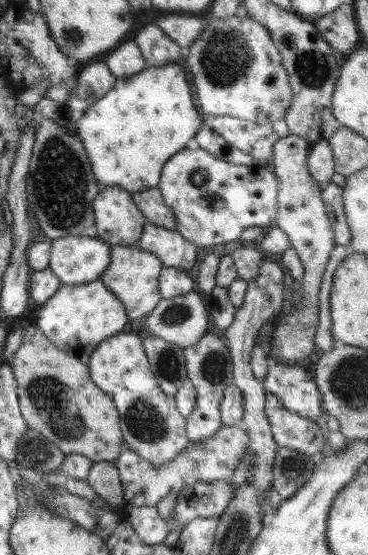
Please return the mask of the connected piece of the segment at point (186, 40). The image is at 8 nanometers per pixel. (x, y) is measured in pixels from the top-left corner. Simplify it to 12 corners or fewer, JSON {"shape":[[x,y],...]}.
{"shape":[[162,16],[158,25],[178,46],[190,46],[204,22]]}

